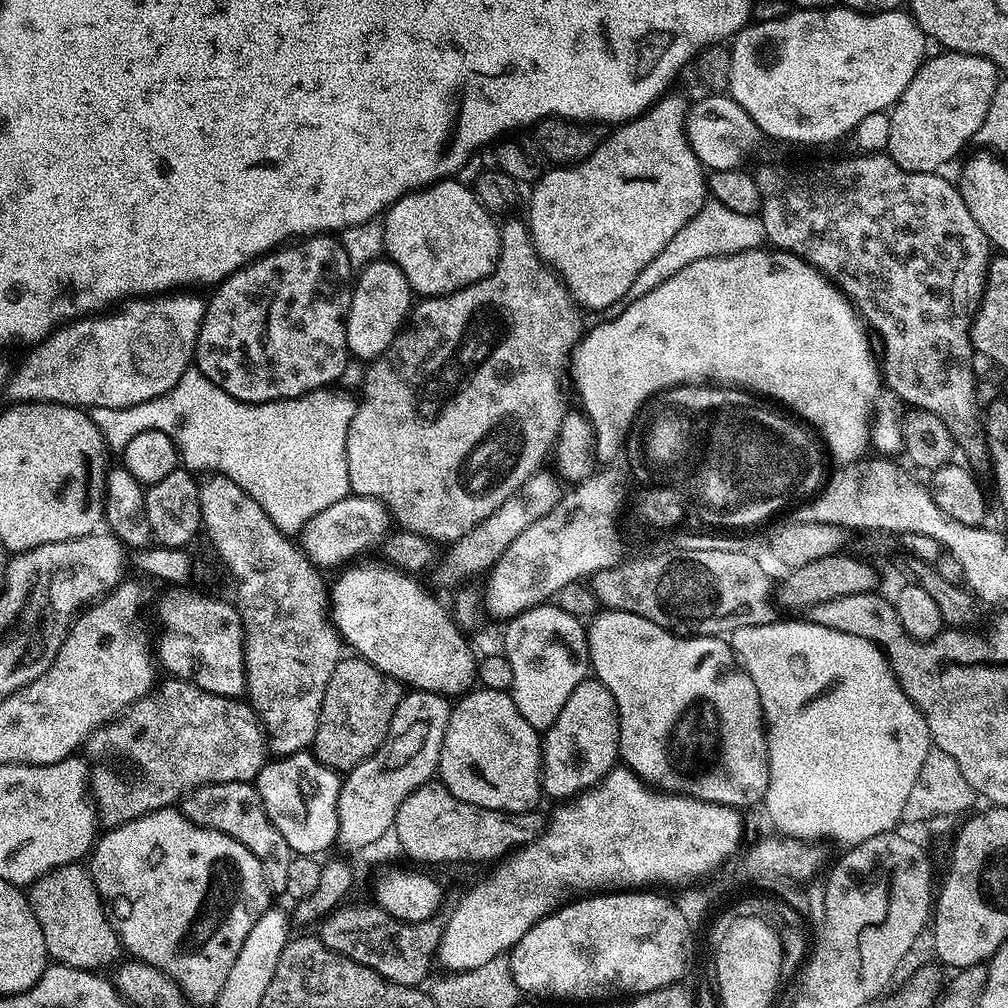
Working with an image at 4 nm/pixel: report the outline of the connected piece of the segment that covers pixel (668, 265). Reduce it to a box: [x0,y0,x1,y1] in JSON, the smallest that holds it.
[599,199,765,321]

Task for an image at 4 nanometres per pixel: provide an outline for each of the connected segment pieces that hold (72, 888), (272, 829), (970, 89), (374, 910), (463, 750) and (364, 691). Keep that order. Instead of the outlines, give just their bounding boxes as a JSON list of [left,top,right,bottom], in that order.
[[27,863,122,970],[182,782,294,893],[886,52,998,172],[318,903,442,985],[439,687,542,812],[311,659,402,774]]

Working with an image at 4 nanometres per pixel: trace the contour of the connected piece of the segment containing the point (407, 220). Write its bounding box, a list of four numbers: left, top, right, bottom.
[382,178,500,298]

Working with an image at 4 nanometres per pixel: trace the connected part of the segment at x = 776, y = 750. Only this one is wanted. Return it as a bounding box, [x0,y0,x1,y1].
[730,624,933,846]

